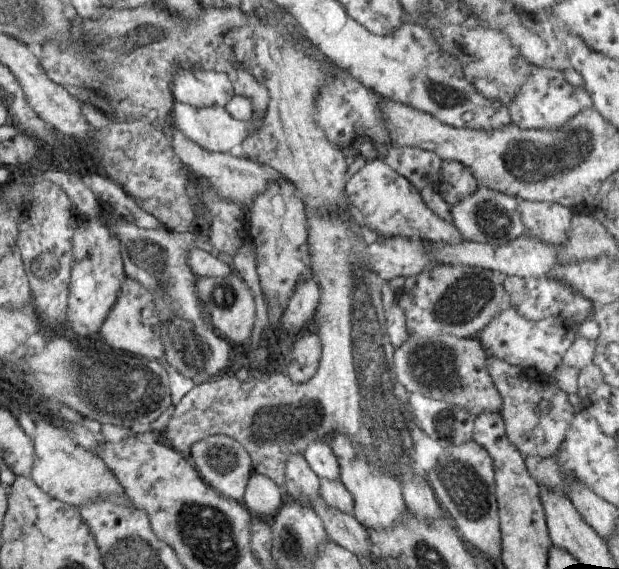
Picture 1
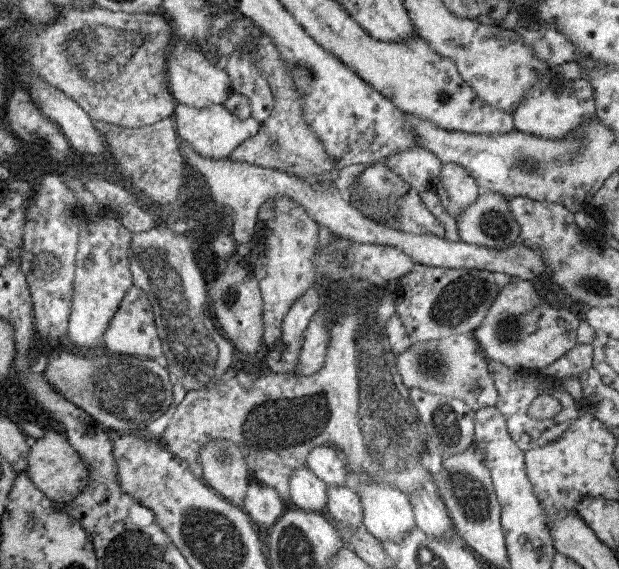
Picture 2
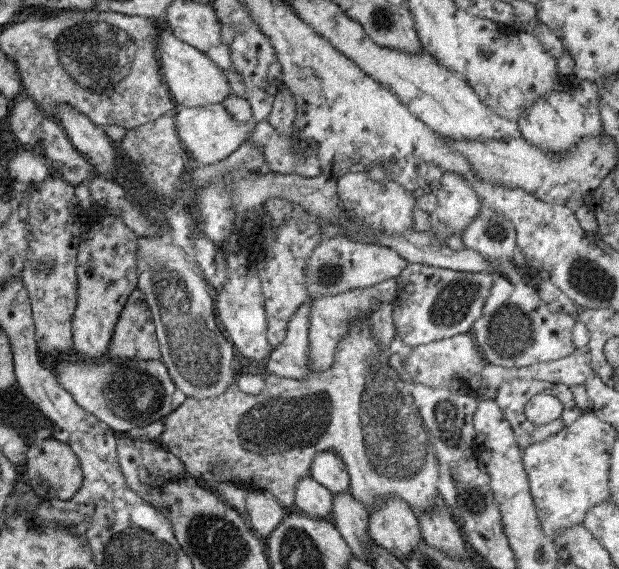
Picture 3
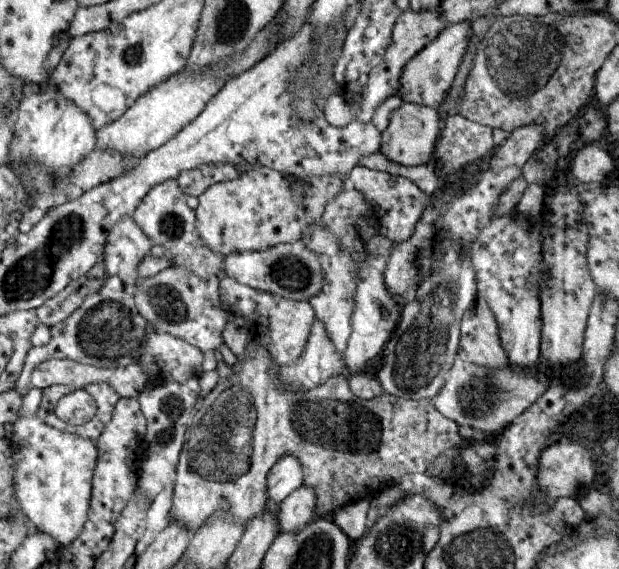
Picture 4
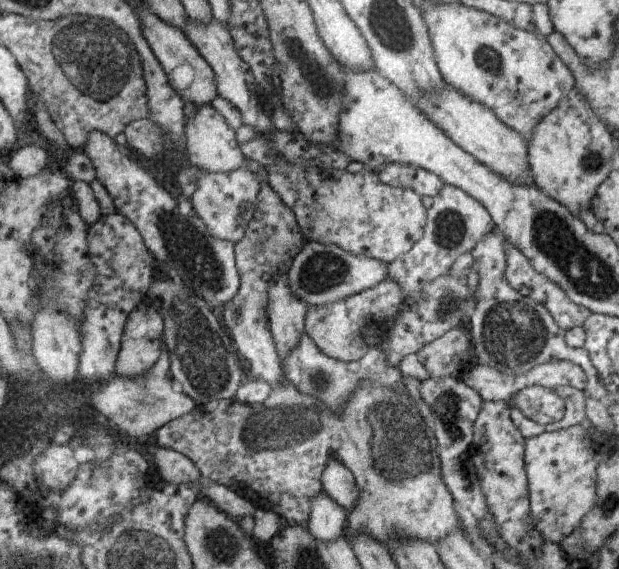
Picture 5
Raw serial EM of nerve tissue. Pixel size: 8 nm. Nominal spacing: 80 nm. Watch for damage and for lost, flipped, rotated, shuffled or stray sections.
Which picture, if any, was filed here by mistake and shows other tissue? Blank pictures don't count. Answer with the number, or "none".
none

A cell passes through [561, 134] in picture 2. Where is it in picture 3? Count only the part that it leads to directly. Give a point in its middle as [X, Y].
[569, 112]

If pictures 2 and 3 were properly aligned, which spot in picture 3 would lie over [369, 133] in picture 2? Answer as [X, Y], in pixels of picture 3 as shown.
[369, 133]

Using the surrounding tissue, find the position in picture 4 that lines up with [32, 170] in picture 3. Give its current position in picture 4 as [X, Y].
[586, 170]

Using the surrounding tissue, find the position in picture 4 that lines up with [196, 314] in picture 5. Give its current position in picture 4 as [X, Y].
[422, 314]

